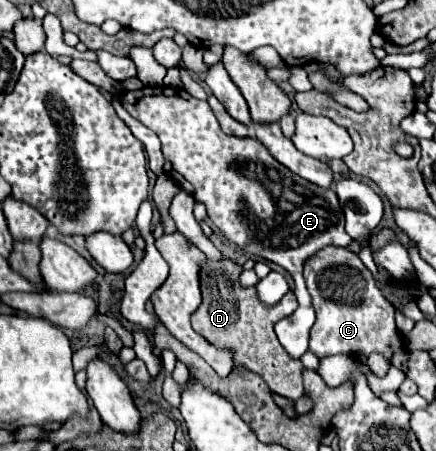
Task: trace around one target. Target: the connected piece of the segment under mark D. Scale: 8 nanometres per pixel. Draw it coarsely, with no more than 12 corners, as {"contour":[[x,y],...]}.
{"contour":[[229,256],[201,266],[193,328],[235,352],[271,392],[297,400],[303,362],[273,326],[293,314],[243,288]]}

